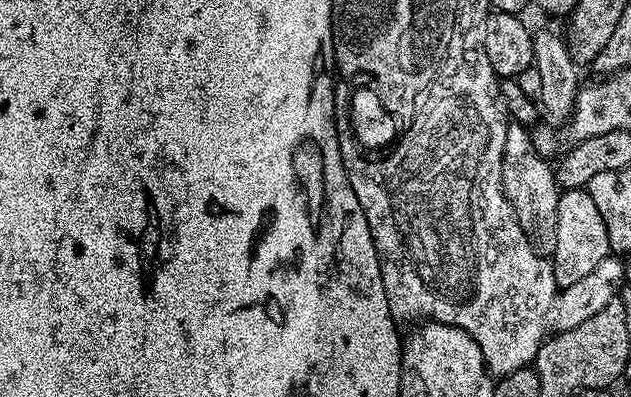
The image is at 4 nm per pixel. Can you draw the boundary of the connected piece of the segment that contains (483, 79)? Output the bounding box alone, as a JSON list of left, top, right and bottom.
[343,33,560,377]

